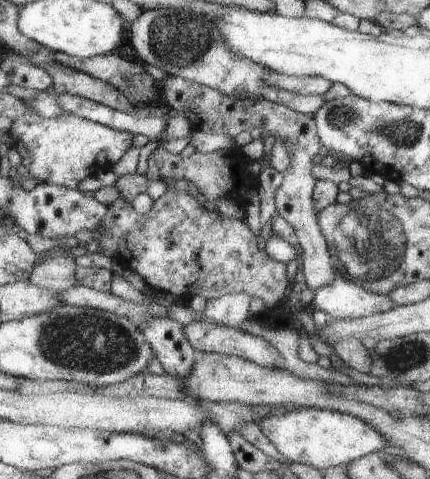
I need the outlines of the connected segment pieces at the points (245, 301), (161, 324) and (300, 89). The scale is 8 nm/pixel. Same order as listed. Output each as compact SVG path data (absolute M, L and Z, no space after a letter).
M228 293L205 302L202 314L214 324L223 327L239 327L246 319L250 318L248 305L251 297L242 293Z
M158 317L139 326L165 374L183 383L195 360L195 351L182 336L181 326L171 319Z
M271 75L264 77L270 84L275 85L276 88L290 91L291 93L299 93L301 95L323 95L329 90L333 83L317 77L316 75Z

